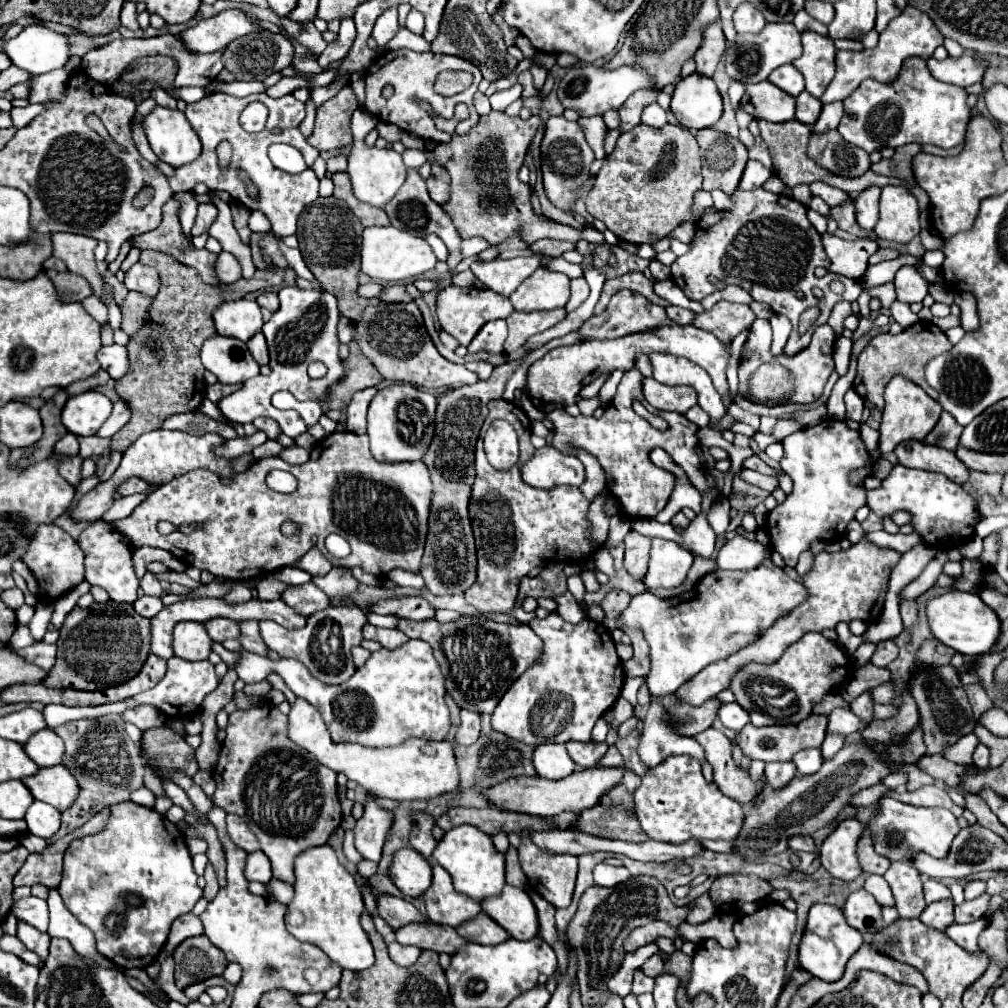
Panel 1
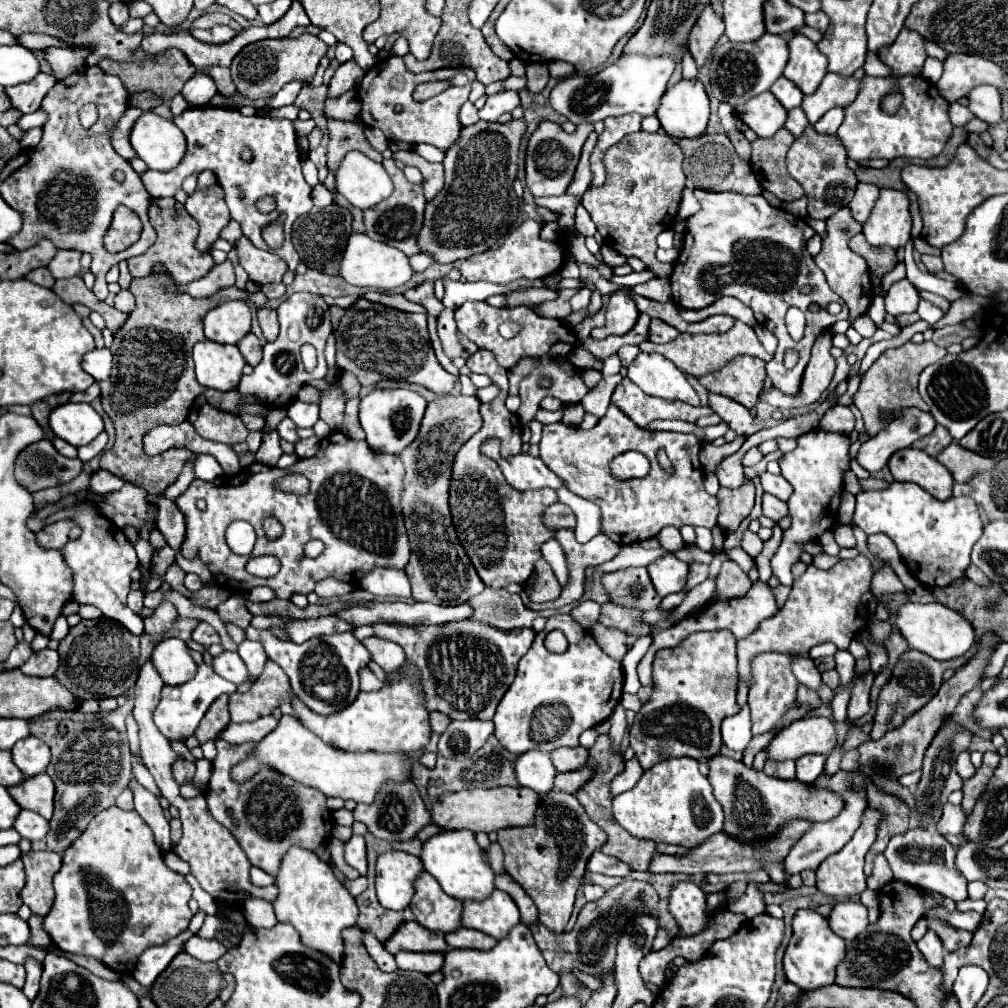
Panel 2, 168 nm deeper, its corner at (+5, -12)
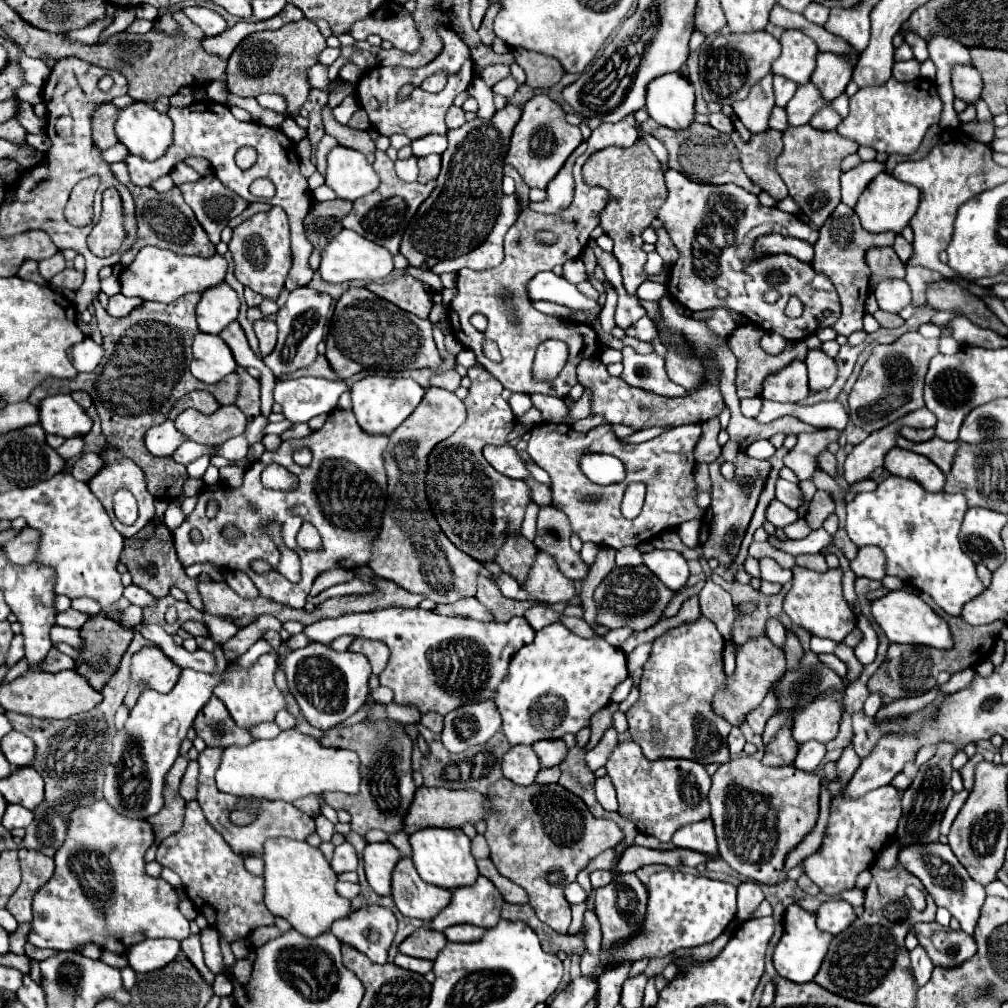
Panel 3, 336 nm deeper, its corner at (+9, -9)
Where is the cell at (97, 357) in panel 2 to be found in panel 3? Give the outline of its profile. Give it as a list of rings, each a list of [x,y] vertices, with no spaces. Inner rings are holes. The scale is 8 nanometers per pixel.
[[[85,338],[81,344],[75,344],[71,348],[71,364],[77,368],[77,372],[93,372],[101,362],[101,356],[103,348],[91,338]]]

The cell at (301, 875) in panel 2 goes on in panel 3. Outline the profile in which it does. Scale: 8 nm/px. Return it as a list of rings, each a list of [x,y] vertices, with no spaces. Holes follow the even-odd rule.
[[[273,838],[265,842],[263,862],[265,906],[271,914],[285,918],[303,936],[321,936],[337,918],[345,918],[349,914],[351,902],[337,894],[337,876],[319,848],[313,848],[307,842],[293,842],[289,838]]]

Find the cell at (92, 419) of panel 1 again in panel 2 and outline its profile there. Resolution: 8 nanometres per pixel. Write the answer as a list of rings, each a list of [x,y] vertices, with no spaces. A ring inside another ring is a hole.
[[[65,403],[57,407],[49,417],[49,425],[59,439],[75,447],[91,443],[103,431],[101,415],[87,403]]]

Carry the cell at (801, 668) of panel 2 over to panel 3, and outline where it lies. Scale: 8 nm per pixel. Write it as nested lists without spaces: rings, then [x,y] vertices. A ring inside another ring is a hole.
[[[777,618],[767,620],[767,636],[773,640],[775,646],[783,648],[783,644],[785,644],[785,628]]]

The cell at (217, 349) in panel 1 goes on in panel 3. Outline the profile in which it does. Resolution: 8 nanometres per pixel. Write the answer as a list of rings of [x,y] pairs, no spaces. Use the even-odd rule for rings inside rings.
[[[199,332],[193,340],[193,360],[191,374],[201,382],[215,384],[223,380],[227,374],[235,372],[237,364],[229,346],[219,336]]]

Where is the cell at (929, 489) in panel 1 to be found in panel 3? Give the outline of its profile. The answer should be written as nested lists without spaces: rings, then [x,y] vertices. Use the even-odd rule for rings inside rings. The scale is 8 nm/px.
[[[889,476],[875,492],[861,492],[847,504],[845,530],[859,548],[879,546],[883,550],[887,576],[901,578],[905,584],[929,594],[947,614],[959,616],[961,608],[985,590],[973,560],[961,550],[957,538],[965,512],[963,494],[927,492],[911,478]]]

